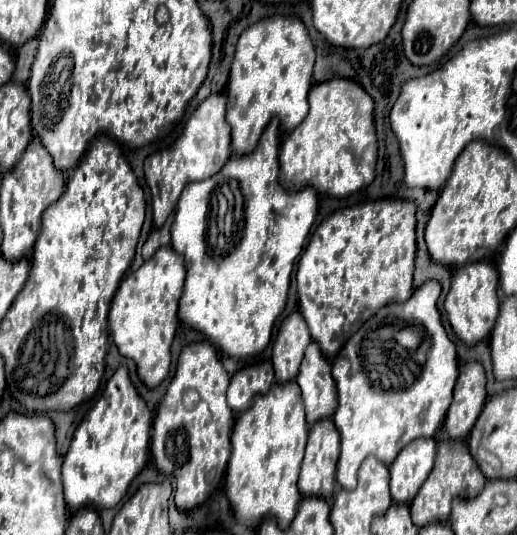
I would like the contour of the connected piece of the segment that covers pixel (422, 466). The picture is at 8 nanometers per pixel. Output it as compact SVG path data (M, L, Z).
M416 439L390 465L390 493L396 503L410 503L428 477L436 453L436 439Z

